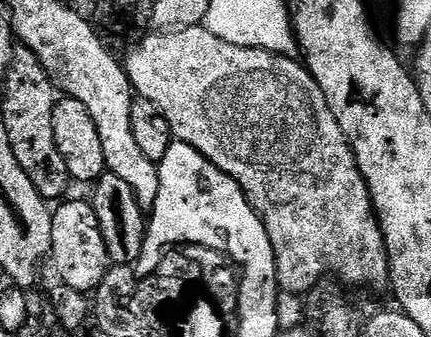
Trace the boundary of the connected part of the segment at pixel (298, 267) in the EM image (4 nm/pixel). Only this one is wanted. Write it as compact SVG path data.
M205 25L196 27L184 27L170 29L165 33L150 33L145 39L135 43L129 48L127 59L124 59L126 75L130 79L131 88L141 98L152 101L170 126L170 134L179 143L192 145L192 149L199 151L216 169L223 171L228 177L232 177L240 185L245 193L250 206L257 211L266 227L268 237L272 241L272 249L276 257L276 269L278 270L278 285L283 292L291 291L292 294L301 296L312 289L317 282L327 277L333 277L343 284L351 283L354 287L386 287L390 281L390 258L386 252L386 242L382 236L382 224L374 213L374 202L370 196L368 185L358 168L358 162L354 156L354 150L350 148L348 137L344 137L344 129L340 129L340 121L328 109L328 101L324 93L320 93L320 85L310 76L310 72L297 58L288 55L273 55L271 51L265 51L259 47L241 47L240 45L228 45L228 41L220 41L220 37L208 33Z

